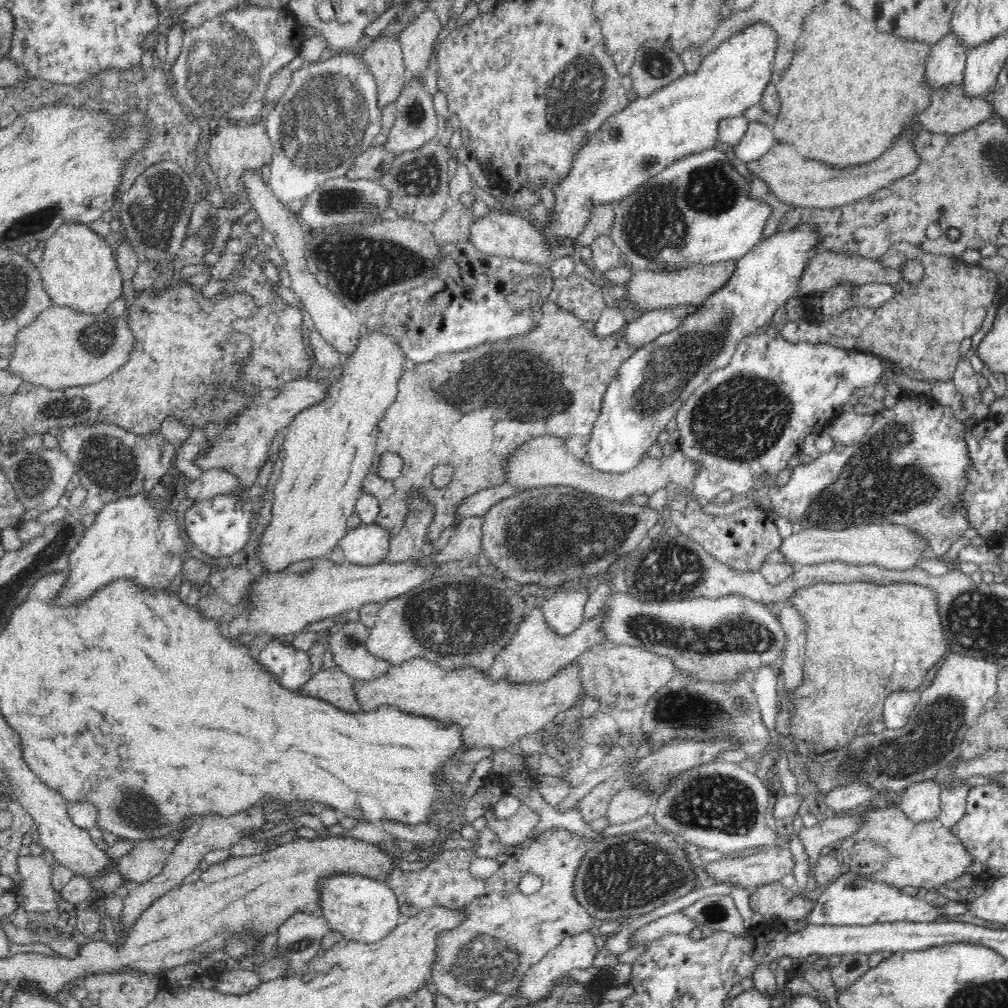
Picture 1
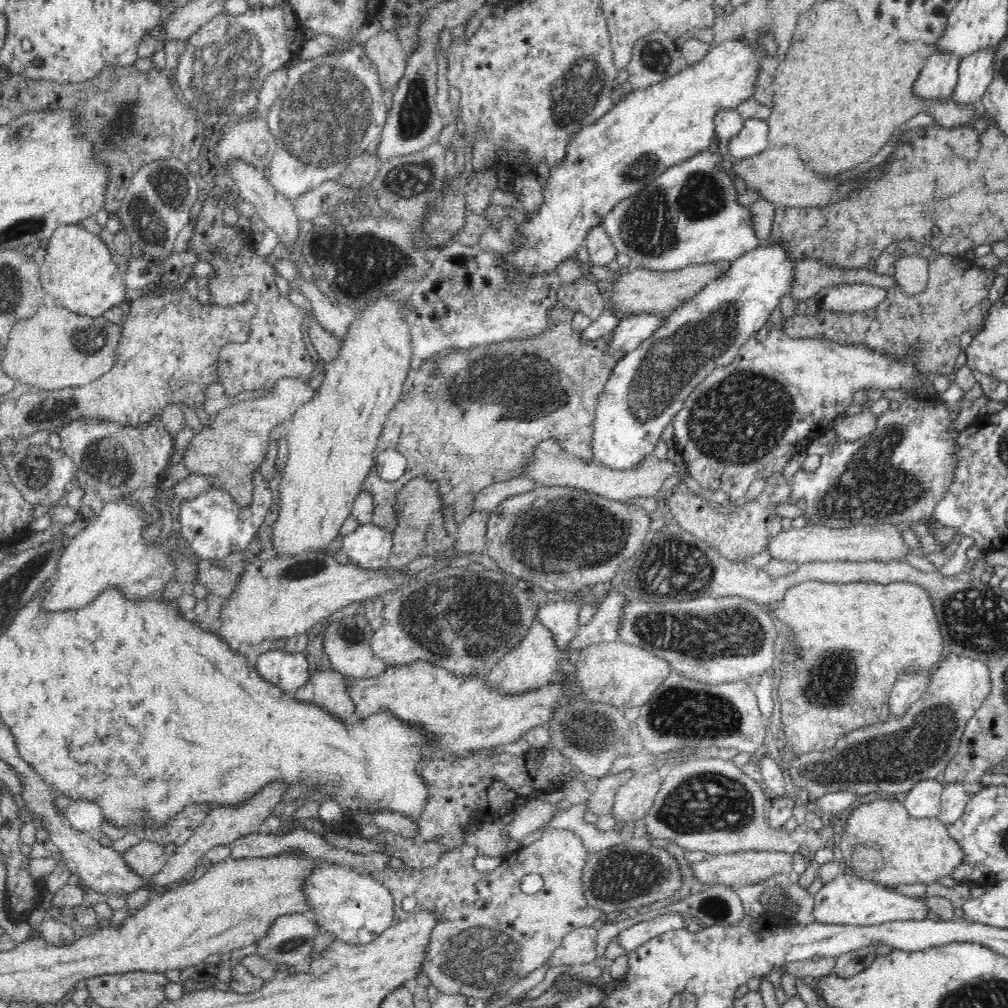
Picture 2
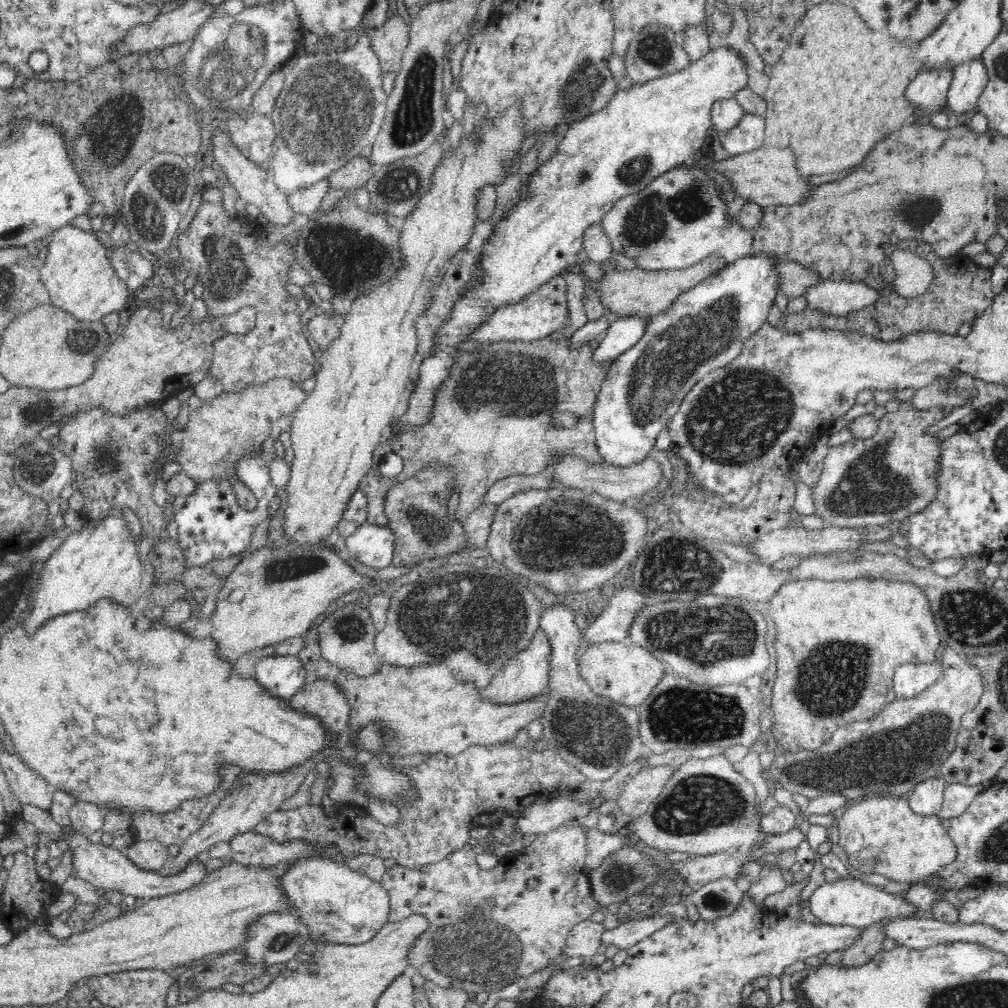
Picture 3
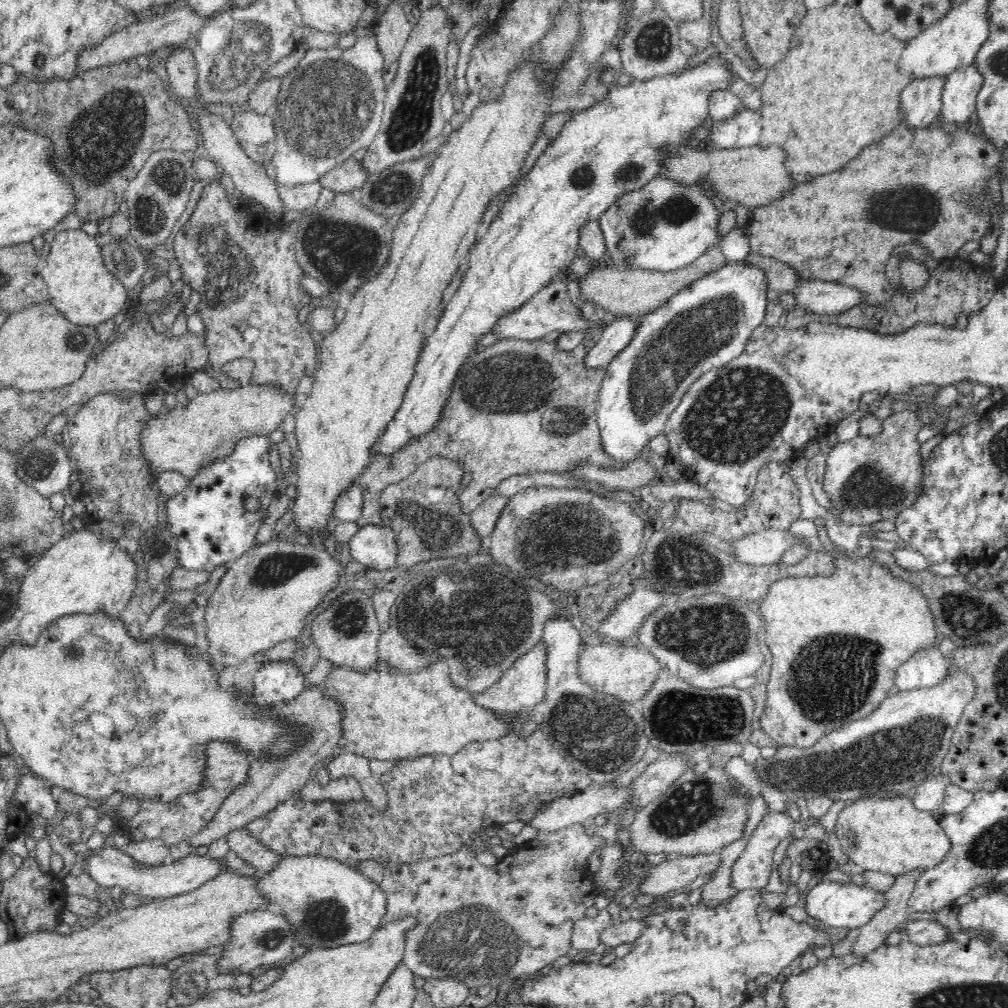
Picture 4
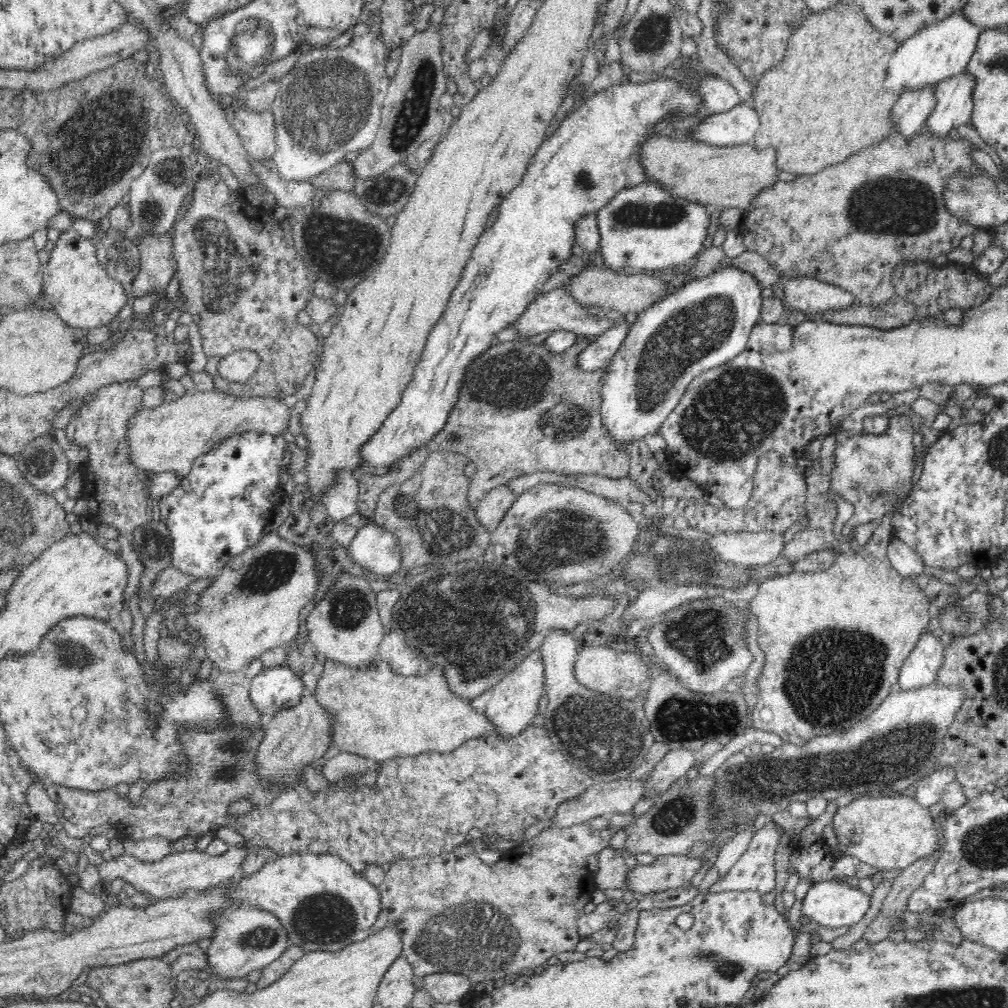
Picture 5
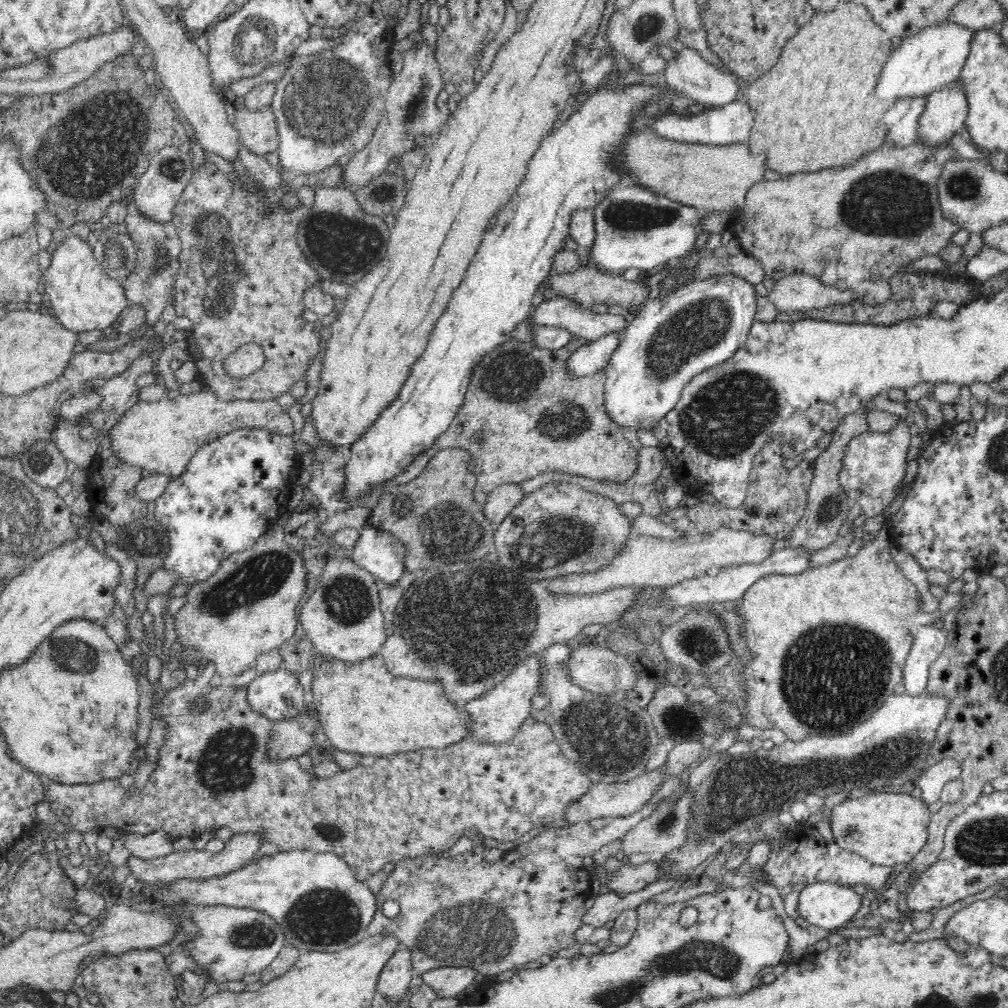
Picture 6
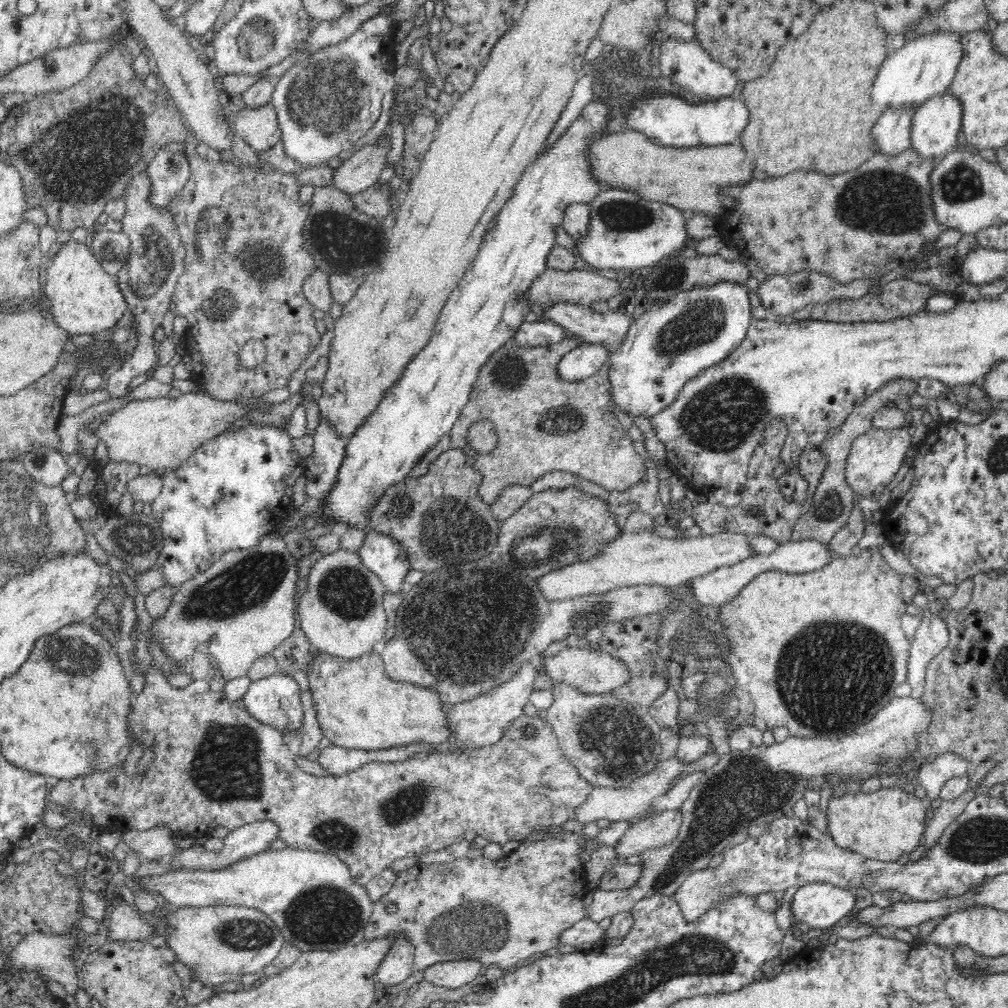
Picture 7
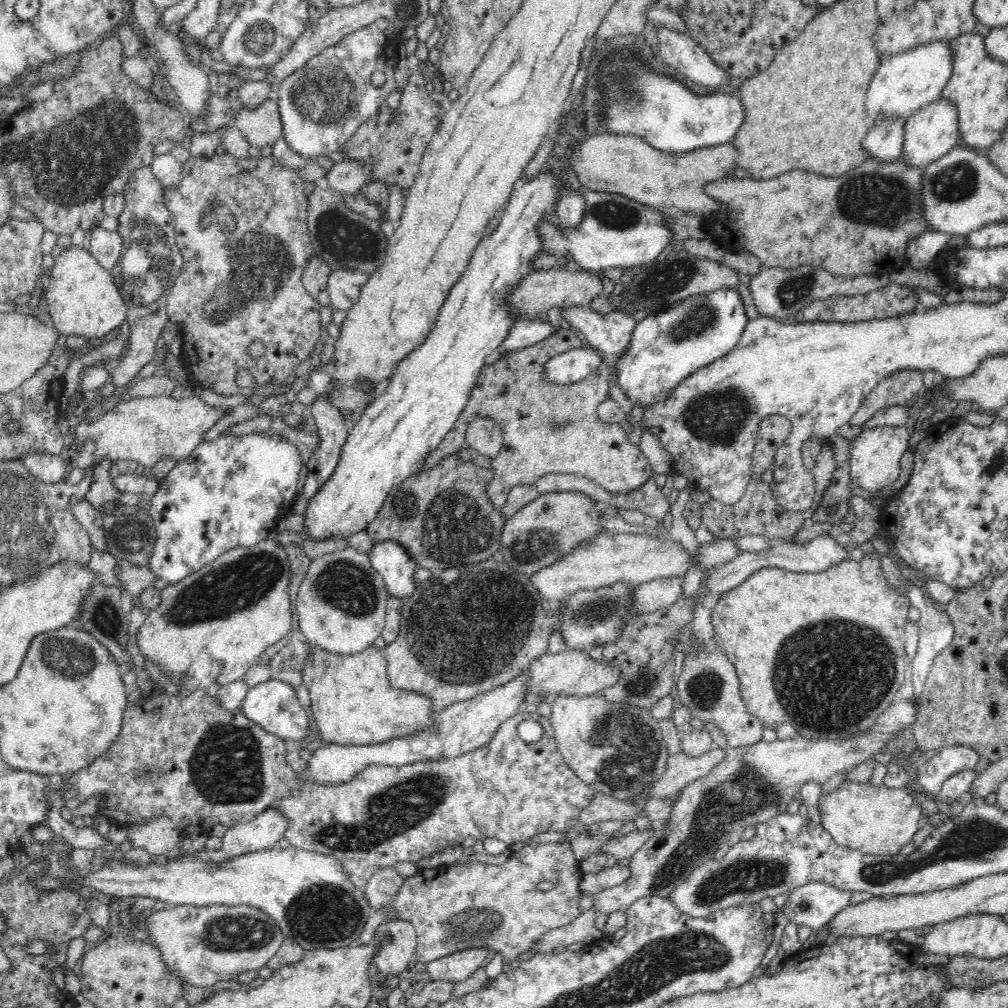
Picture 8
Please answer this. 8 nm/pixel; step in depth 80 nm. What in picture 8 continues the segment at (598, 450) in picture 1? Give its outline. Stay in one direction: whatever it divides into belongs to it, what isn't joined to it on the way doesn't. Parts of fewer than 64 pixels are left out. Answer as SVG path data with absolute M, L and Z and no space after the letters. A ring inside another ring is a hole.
M734 288L690 296L660 312L638 316L630 344L614 362L620 388L630 402L644 409L662 402L688 375L728 354L748 321L741 295Z

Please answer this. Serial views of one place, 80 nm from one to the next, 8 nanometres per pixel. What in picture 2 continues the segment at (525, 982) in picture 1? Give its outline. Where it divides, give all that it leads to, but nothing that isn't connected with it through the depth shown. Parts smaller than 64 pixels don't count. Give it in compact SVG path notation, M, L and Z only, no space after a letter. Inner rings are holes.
M581 927L569 932L545 962L548 966L576 966L588 964L596 957L597 931L592 927Z

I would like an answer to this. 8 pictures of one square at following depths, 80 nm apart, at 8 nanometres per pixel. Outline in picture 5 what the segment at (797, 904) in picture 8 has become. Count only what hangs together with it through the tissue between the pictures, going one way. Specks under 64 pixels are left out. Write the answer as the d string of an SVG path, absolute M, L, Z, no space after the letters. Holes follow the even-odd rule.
M821 880L809 888L802 912L811 921L830 929L859 923L870 908L870 897L861 889L837 880Z

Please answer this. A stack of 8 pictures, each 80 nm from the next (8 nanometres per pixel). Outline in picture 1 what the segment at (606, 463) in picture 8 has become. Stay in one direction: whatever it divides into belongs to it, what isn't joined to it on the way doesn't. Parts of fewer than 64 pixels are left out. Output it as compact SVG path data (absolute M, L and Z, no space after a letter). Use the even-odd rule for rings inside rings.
M555 303L544 305L538 319L539 323L526 334L497 343L486 343L486 352L482 352L482 356L474 356L474 352L468 352L466 356L462 353L442 353L428 362L417 364L414 369L404 370L400 375L396 398L379 422L375 458L360 490L361 493L378 499L380 512L375 522L385 528L392 537L401 530L408 514L408 492L417 490L434 505L434 518L428 527L427 538L436 541L448 526L458 525L458 506L465 498L506 481L503 464L507 456L513 453L517 446L526 444L530 438L544 435L559 437L573 455L587 459L592 428L600 414L604 392L616 376L620 364L639 348L617 336L596 336L584 328L583 321L576 318L574 313L560 309ZM384 452L393 452L402 458L402 470L392 480L384 479L378 474L380 454ZM436 464L450 464L453 468L451 483L439 489L432 485L431 479L432 469Z

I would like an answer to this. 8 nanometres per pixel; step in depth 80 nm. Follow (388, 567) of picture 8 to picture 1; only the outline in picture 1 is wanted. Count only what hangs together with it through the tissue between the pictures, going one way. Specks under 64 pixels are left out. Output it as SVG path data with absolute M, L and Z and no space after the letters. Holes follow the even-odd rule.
M361 523L347 531L339 540L345 562L360 565L377 565L386 562L389 554L389 532L378 525Z

